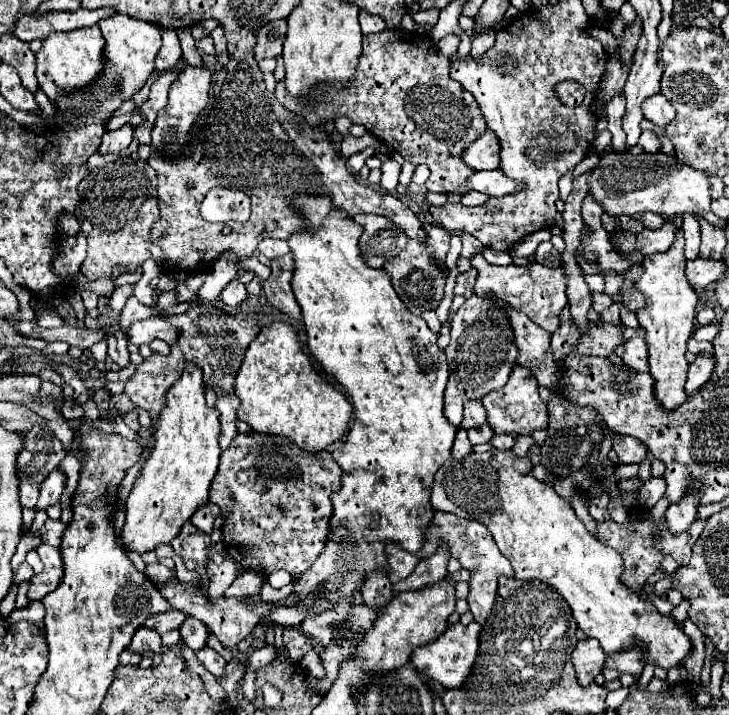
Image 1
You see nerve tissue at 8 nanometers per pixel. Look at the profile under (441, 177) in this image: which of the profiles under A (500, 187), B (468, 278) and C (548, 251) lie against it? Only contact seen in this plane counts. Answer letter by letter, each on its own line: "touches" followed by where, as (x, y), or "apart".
A: touches (462, 185)
B: apart
C: apart

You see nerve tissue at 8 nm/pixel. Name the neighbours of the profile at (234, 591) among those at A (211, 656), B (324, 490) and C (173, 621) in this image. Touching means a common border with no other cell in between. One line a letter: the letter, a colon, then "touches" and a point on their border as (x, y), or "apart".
A: apart
B: touches (257, 571)
C: apart

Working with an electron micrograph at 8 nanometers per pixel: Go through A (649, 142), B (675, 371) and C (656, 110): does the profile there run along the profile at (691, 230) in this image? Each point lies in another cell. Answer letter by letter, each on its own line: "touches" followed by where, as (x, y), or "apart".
A: apart
B: touches (684, 246)
C: apart

